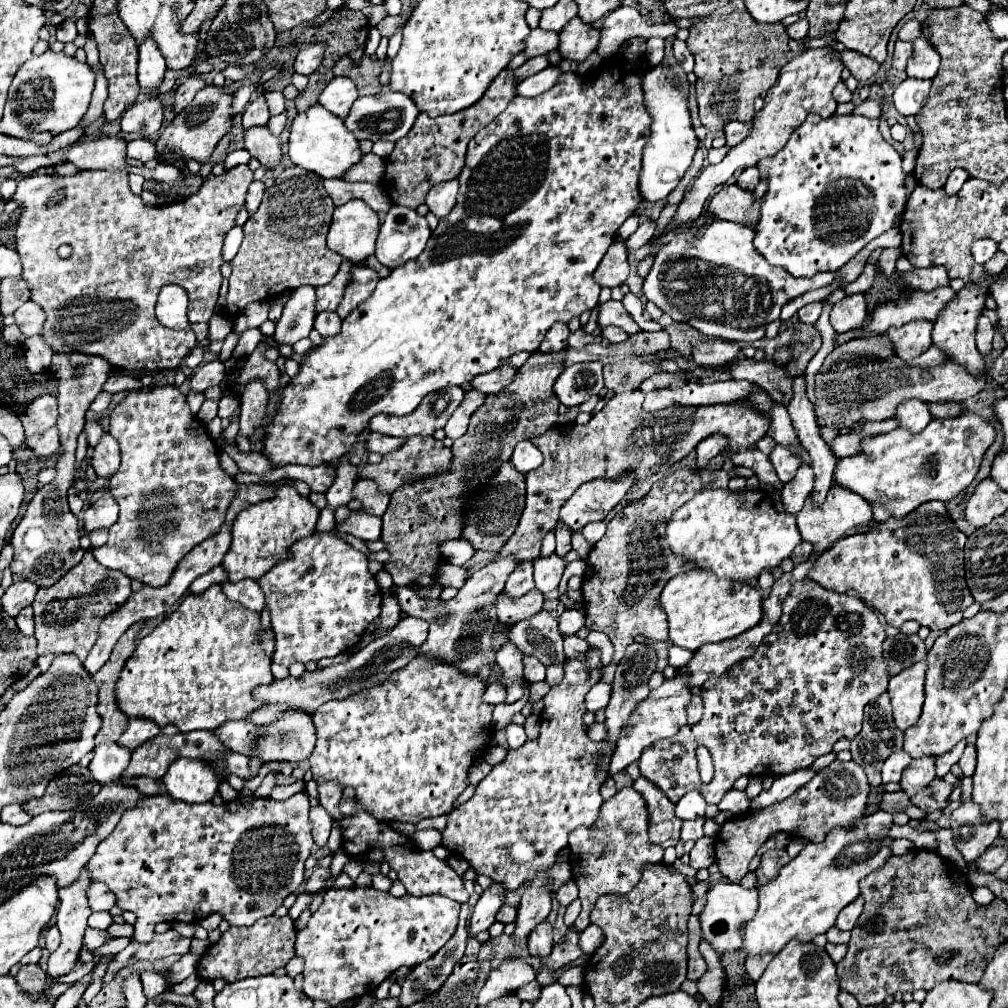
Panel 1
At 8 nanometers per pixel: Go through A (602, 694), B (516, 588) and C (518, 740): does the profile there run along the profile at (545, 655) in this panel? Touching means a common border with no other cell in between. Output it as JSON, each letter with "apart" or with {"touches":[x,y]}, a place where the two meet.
{"A":"apart","B":"apart","C":"apart"}

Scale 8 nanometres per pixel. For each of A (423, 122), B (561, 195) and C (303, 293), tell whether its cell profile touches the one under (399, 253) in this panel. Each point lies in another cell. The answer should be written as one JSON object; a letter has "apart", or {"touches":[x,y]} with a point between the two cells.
{"A":{"touches":[403,205]},"B":{"touches":[416,258]},"C":"apart"}

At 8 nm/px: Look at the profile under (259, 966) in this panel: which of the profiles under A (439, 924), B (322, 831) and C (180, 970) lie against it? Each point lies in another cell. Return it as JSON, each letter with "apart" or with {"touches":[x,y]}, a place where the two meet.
{"A":{"touches":[294,943]},"B":"apart","C":{"touches":[197,964]}}

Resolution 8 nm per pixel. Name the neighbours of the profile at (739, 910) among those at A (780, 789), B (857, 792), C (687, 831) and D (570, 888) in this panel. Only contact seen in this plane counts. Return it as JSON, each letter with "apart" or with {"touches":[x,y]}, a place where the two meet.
{"A":"apart","B":{"touches":[732,881]},"C":"apart","D":"apart"}

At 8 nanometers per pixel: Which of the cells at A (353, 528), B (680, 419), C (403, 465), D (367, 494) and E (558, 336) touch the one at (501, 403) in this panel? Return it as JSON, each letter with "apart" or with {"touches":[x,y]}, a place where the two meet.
{"A":{"touches":[381,527]},"B":{"touches":[545,433]},"C":{"touches":[427,475]},"D":{"touches":[387,506]},"E":{"touches":[551,352]}}

